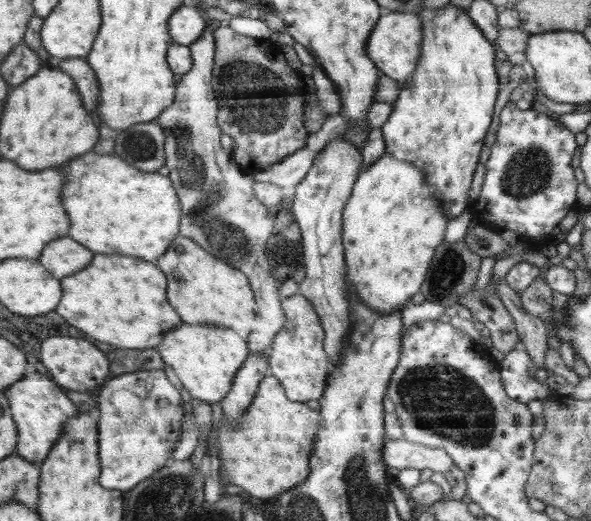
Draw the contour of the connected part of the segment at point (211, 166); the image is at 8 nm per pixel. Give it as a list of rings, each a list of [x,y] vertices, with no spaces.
[[[208,25],[191,45],[191,53],[194,64],[177,84],[176,99],[155,119],[160,123],[165,140],[164,170],[169,173],[181,204],[179,234],[193,239],[209,254],[248,275],[260,310],[256,316],[257,328],[249,333],[247,343],[249,351],[268,355],[274,338],[287,321],[280,290],[264,253],[273,231],[275,213],[256,197],[253,176],[242,171],[219,142],[223,131],[219,127],[219,101],[212,86],[215,43]]]

